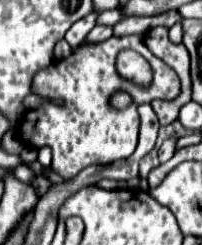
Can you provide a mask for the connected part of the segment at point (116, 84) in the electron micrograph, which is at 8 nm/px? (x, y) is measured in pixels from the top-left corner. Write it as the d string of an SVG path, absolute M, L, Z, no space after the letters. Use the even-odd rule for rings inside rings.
M111 36L101 44L83 44L81 48L75 50L75 54L69 60L59 60L49 68L41 70L33 80L33 92L51 100L55 100L57 96L63 100L63 104L45 102L41 108L27 112L27 118L23 120L23 140L33 148L39 148L41 144L51 146L53 170L57 170L59 176L71 178L77 176L87 166L93 164L106 166L115 160L129 158L135 152L139 140L137 107L141 102L151 102L155 98L173 100L179 94L179 76L175 76L175 70L167 68L163 60L147 52L143 36L121 36L121 38ZM121 50L135 50L151 64L153 70L151 86L147 88L137 86L125 80L117 72L115 64ZM115 90L127 90L135 102L123 110L112 108L109 96Z

